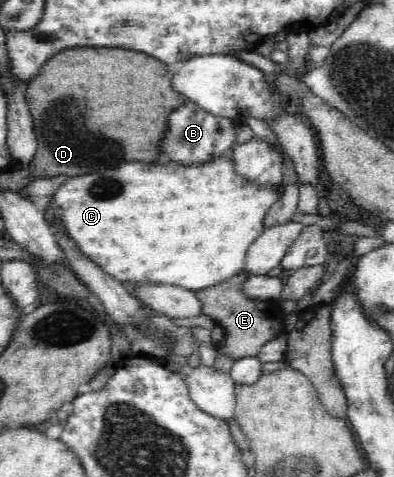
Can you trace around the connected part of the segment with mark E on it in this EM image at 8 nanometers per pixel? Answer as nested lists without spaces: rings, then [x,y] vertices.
[[[241,271],[215,286],[194,292],[201,303],[202,314],[211,316],[216,325],[225,331],[224,339],[217,346],[218,352],[234,361],[245,357],[257,357],[260,348],[270,338],[277,337],[283,331],[282,314],[269,316],[257,299],[251,299],[243,293],[241,286],[247,278],[248,275]]]

